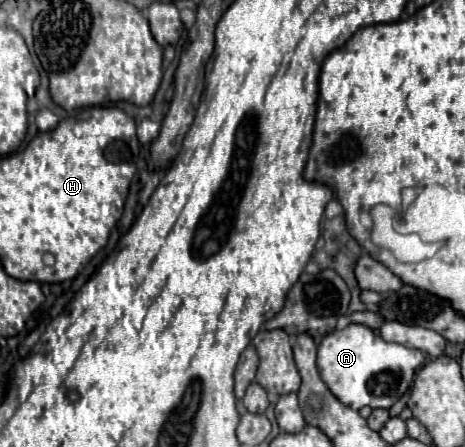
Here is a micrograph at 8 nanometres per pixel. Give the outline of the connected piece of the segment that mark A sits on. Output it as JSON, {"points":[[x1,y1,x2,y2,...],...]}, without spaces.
{"points":[[360,323,328,333,318,345,318,371,328,389,352,409,390,409,414,383,416,369,424,365,420,349,408,349,400,343,388,343]]}

